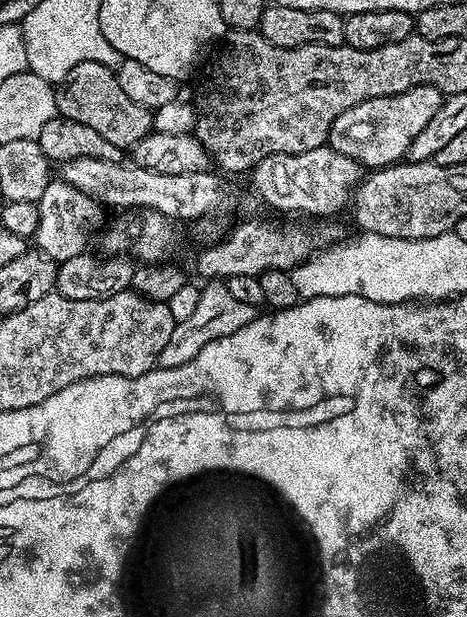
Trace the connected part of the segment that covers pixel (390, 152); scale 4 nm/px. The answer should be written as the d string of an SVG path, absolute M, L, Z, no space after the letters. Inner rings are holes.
M423 84L402 94L358 102L358 106L334 118L327 147L357 160L365 169L387 168L388 165L403 161L407 157L414 138L418 138L419 132L428 125L430 118L438 114L444 98L444 93L437 88Z

